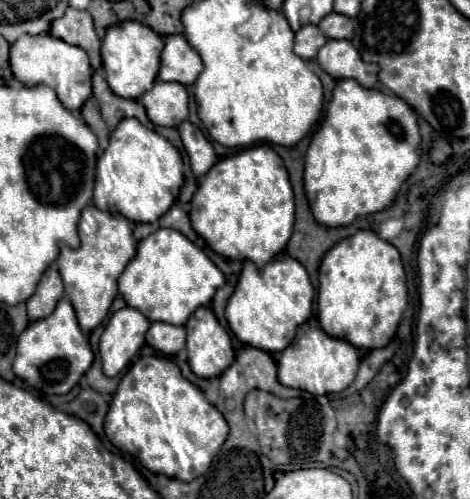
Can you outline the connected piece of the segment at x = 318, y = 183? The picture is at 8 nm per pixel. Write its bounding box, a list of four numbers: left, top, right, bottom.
[303,79,421,227]

